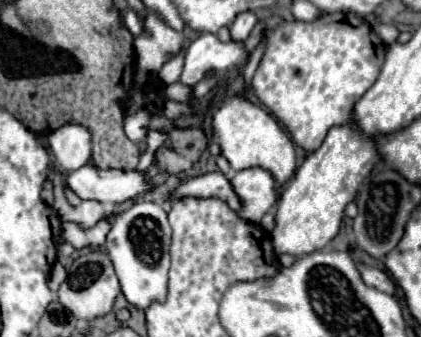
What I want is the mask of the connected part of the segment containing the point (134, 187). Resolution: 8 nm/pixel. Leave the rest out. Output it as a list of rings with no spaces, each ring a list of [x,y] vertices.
[[[83,166],[65,176],[65,188],[73,190],[81,200],[117,204],[143,196],[149,190],[149,182],[135,170],[97,170],[93,166]]]

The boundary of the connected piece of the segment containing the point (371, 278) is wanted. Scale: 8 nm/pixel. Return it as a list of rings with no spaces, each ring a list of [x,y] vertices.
[[[357,264],[359,266],[359,272],[365,280],[365,284],[385,292],[385,294],[395,294],[397,292],[397,284],[391,280],[391,276],[381,270],[381,268],[375,268],[375,266],[367,266],[367,264]]]

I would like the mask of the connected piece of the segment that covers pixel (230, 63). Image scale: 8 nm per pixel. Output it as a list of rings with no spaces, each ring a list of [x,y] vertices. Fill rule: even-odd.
[[[201,34],[191,42],[185,54],[185,68],[181,74],[183,84],[197,84],[207,70],[227,70],[247,62],[243,42],[219,42],[215,34]]]

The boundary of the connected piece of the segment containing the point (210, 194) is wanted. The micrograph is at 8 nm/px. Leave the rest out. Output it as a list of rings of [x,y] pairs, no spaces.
[[[221,172],[189,178],[169,192],[169,200],[181,200],[181,198],[219,198],[227,202],[233,210],[239,210],[241,206],[239,198],[233,192],[231,182]]]

